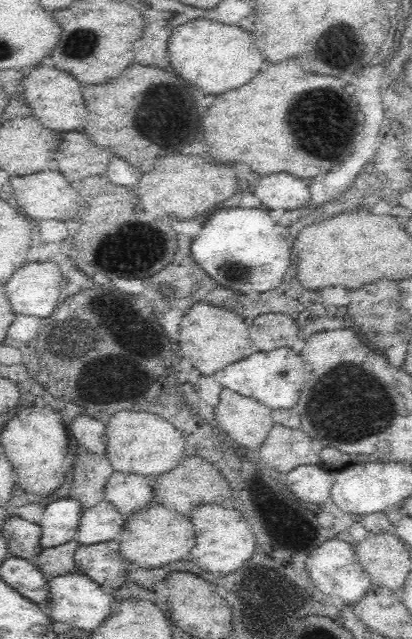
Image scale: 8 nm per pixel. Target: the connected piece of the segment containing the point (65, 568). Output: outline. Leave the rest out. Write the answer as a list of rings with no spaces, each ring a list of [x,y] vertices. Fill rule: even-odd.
[[[74,539],[61,546],[56,546],[57,548],[43,549],[41,556],[33,563],[47,578],[78,572],[75,565],[75,552],[81,548],[80,546],[81,544]]]

